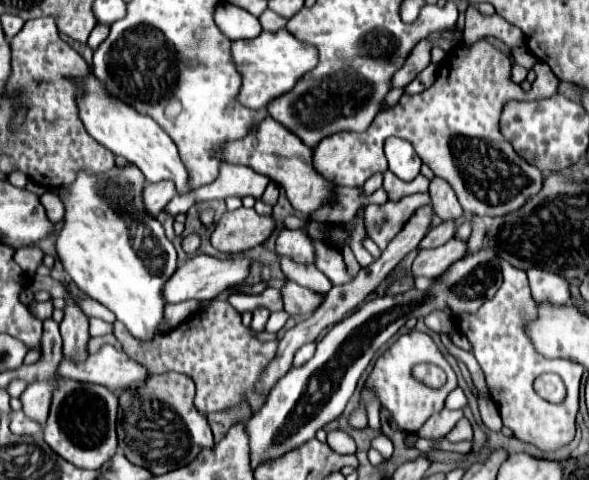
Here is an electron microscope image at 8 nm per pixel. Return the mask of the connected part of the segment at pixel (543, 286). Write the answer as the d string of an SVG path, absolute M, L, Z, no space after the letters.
M527 270L529 276L529 286L533 300L537 304L553 304L553 306L563 306L569 304L571 294L569 294L569 284L559 278L557 274L545 272L545 270Z

